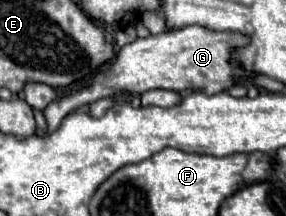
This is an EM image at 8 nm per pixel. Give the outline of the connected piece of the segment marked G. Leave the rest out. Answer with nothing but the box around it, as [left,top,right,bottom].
[43,26,249,130]

